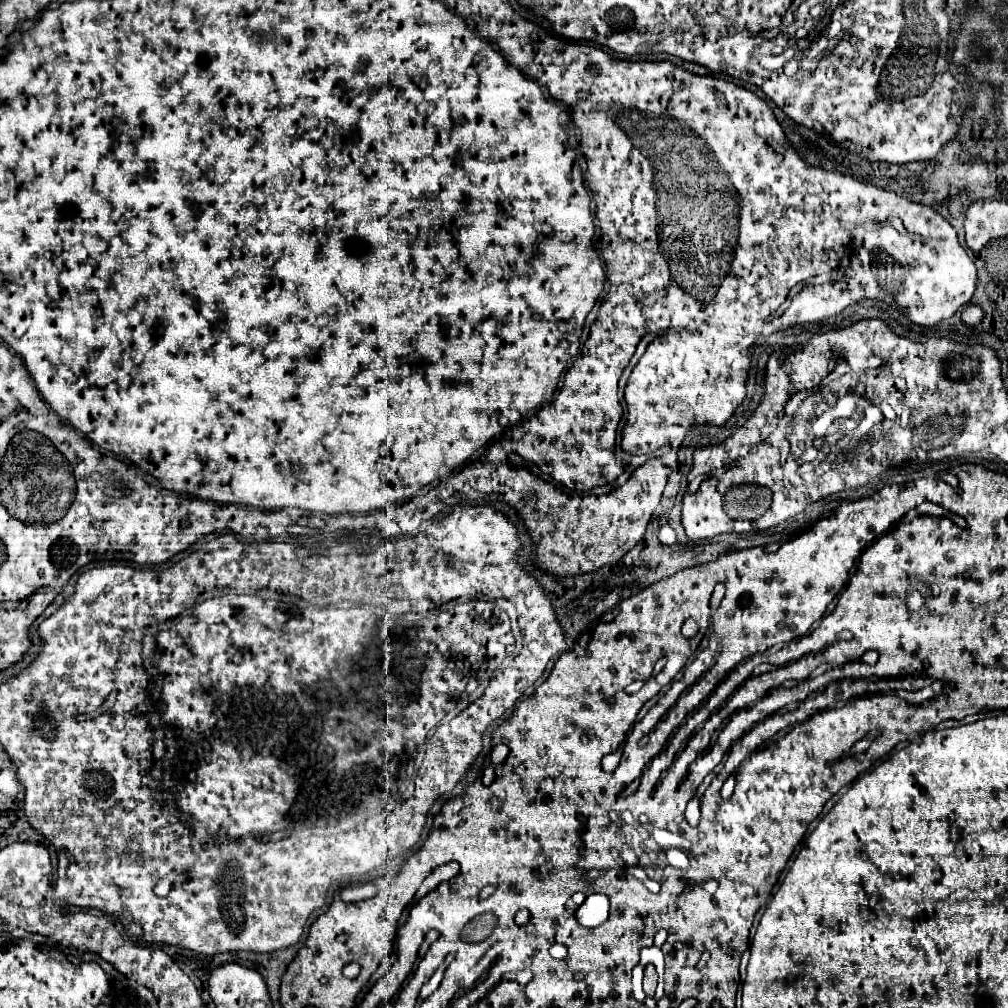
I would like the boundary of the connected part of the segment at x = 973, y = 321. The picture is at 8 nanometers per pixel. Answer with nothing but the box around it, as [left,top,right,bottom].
[962,304,982,326]

